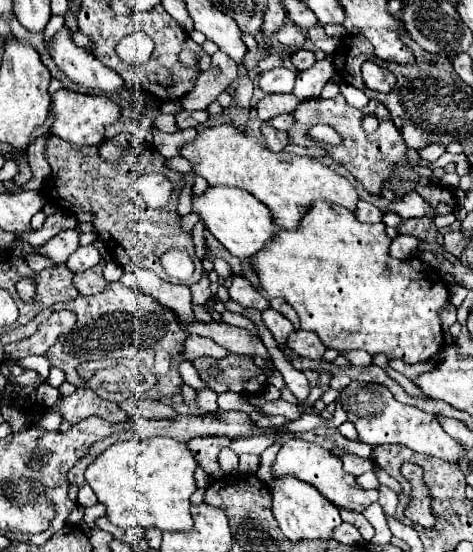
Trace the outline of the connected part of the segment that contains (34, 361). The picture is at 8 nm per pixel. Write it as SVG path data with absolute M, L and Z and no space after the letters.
M34 355L21 359L19 363L23 368L36 370L40 381L46 380L49 375L51 364L46 357Z

